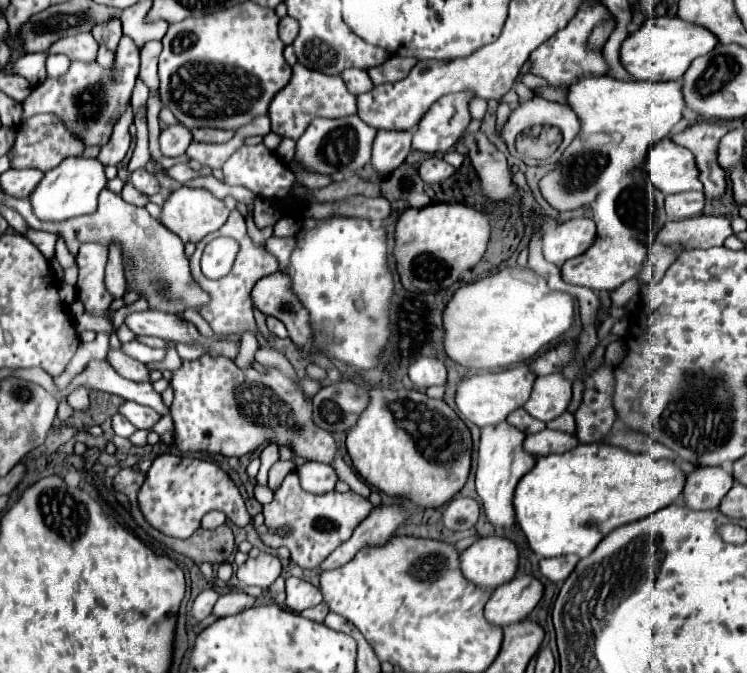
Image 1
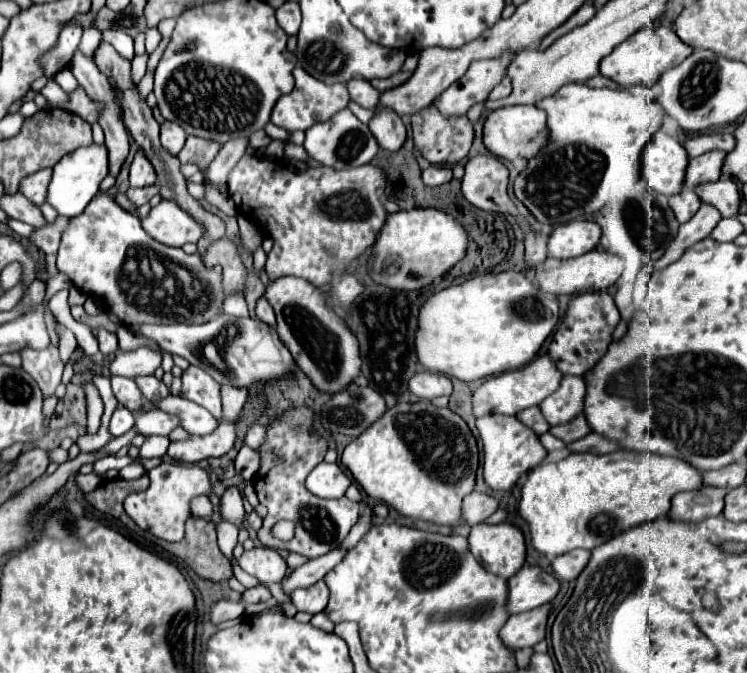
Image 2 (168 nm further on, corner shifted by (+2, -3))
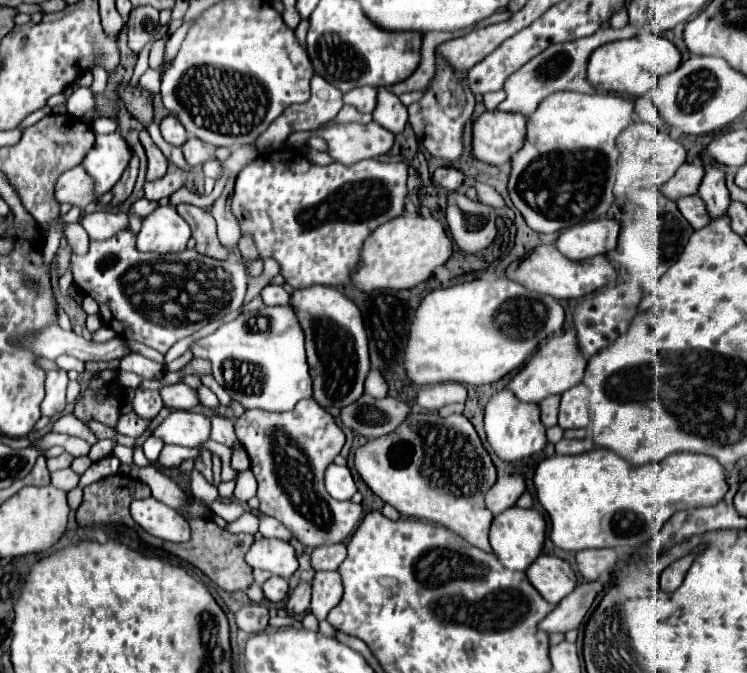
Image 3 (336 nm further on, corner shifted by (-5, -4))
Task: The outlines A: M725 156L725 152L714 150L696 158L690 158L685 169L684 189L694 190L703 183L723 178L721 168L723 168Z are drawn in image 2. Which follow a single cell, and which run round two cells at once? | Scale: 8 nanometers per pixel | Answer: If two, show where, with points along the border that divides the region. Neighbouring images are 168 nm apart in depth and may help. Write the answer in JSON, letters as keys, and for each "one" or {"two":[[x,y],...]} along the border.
{"A":"one"}

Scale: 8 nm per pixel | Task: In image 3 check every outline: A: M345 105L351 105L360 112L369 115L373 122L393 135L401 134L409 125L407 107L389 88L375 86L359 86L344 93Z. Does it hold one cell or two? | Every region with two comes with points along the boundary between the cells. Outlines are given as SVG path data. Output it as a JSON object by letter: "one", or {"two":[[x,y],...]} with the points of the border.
{"A":{"two":[[378,88],[375,107],[368,114]]}}

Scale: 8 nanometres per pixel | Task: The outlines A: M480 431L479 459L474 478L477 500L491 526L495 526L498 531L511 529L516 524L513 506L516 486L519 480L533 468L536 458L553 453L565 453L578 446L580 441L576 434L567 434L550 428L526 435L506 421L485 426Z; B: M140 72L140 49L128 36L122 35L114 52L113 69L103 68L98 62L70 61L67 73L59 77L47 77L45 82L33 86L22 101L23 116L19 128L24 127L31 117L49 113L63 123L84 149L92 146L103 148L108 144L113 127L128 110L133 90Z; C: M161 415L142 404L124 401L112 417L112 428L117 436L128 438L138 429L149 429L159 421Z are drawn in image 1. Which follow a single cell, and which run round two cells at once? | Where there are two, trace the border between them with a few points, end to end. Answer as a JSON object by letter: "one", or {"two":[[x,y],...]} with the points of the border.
{"A":{"two":[[526,435],[521,444],[522,448],[530,455],[536,457]]},"B":"one","C":{"two":[[117,413],[123,415],[138,428]]}}

